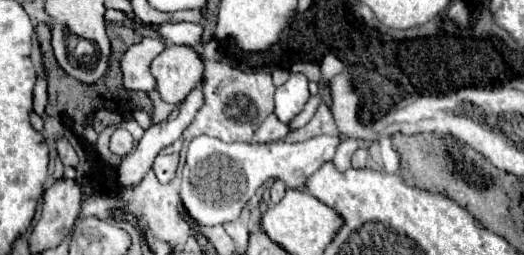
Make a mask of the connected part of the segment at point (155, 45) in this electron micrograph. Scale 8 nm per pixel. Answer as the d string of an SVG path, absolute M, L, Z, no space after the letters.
M144 37L140 43L132 45L122 57L122 73L124 73L124 87L132 91L146 91L154 89L154 77L150 77L150 61L164 51L162 39Z

